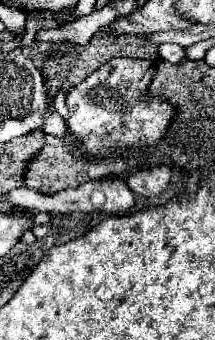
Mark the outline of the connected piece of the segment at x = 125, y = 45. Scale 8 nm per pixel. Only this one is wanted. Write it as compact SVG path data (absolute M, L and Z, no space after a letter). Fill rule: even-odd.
M100 28L86 44L78 46L74 42L56 42L50 46L50 50L44 52L44 64L42 64L42 78L46 86L46 94L50 102L54 102L54 96L58 92L68 94L70 88L80 84L86 76L96 72L100 66L110 62L118 56L130 56L130 58L146 58L146 60L160 60L158 56L158 44L150 42L144 34L116 34L112 28Z

